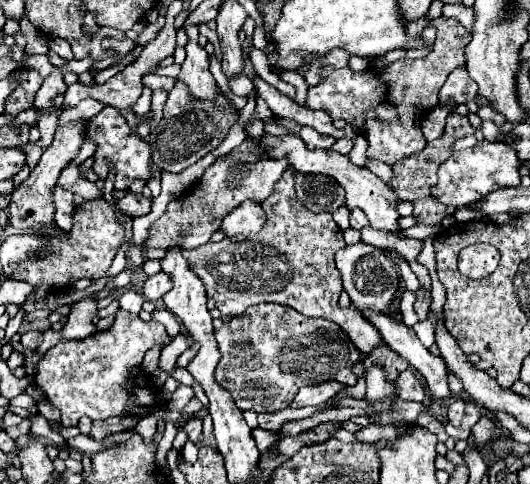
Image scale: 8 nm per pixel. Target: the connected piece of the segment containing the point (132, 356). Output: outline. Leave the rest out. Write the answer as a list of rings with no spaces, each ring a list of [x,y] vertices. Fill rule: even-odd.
[[[119,310],[109,330],[95,332],[85,340],[63,340],[49,348],[39,360],[33,384],[43,390],[43,398],[61,412],[63,426],[77,426],[81,416],[107,420],[113,416],[145,418],[163,408],[161,388],[143,370],[143,356],[153,346],[167,346],[171,336],[159,322],[143,322],[139,316]]]

